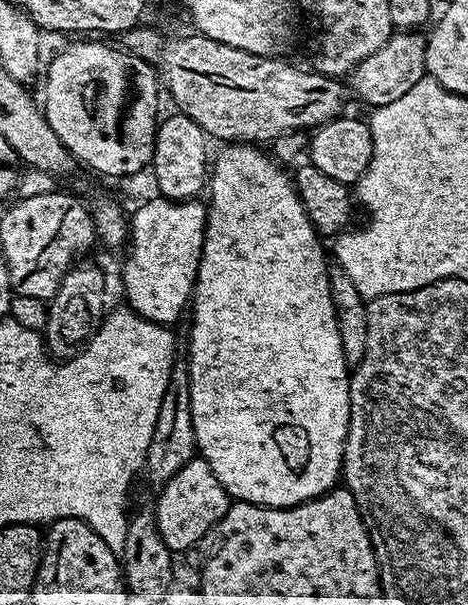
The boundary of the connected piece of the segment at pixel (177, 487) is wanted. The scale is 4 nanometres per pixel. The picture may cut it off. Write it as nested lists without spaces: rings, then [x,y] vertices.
[[[202,457],[191,459],[171,480],[162,484],[159,500],[153,504],[157,529],[172,553],[187,551],[191,546],[202,544],[207,531],[227,511],[229,496],[226,489],[217,481],[213,469]]]

